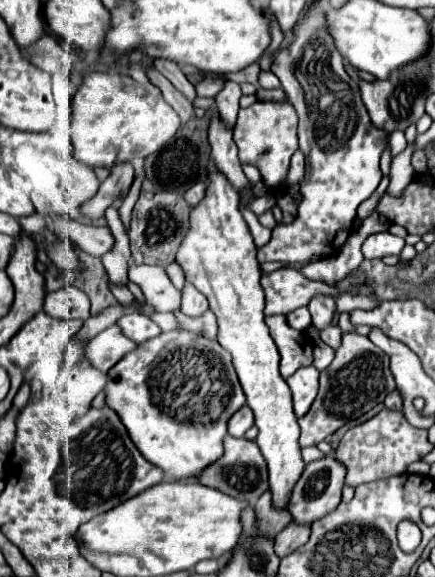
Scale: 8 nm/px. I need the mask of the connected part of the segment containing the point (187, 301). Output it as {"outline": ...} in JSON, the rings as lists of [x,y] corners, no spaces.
{"outline":[[[186,281],[184,289],[182,289],[182,309],[180,309],[180,311],[182,311],[184,315],[198,317],[198,315],[202,315],[206,309],[208,309],[208,299],[206,299],[200,291],[196,291],[194,285],[188,285],[188,281]]]}

